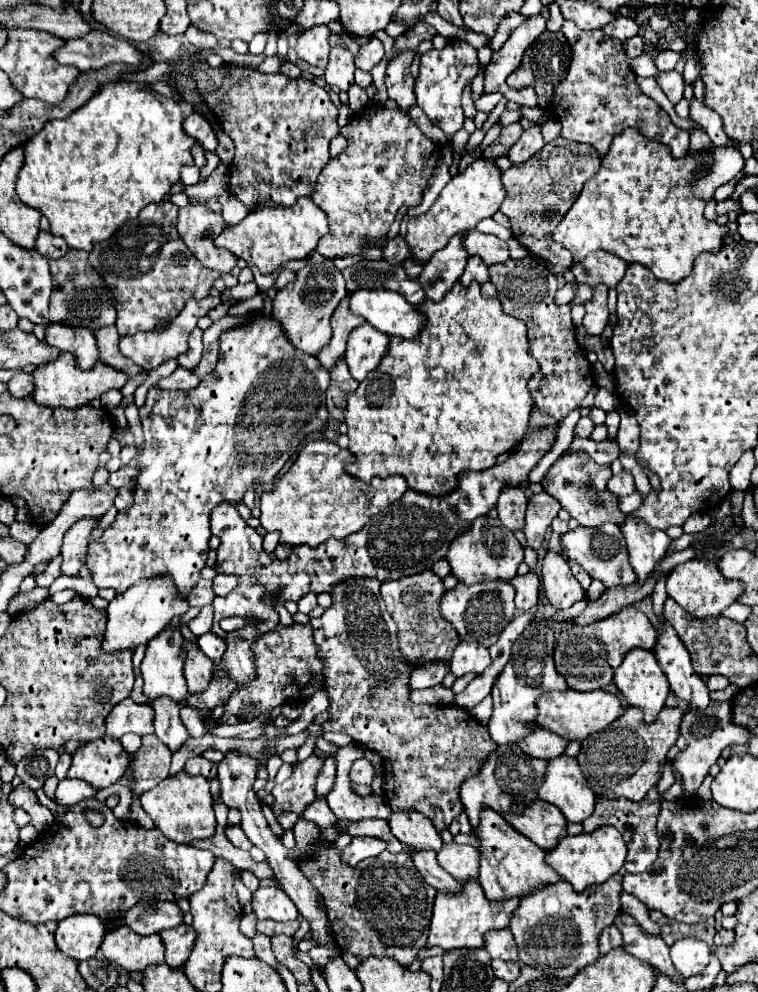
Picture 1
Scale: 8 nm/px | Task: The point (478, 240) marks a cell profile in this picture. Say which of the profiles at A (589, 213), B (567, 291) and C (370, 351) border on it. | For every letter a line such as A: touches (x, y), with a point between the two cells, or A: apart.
A: apart
B: apart
C: apart

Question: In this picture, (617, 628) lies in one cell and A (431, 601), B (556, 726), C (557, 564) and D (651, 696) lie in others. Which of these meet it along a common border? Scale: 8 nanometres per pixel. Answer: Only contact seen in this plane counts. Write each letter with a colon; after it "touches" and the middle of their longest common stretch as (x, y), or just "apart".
A: apart
B: touches (584, 691)
C: apart
D: touches (626, 654)

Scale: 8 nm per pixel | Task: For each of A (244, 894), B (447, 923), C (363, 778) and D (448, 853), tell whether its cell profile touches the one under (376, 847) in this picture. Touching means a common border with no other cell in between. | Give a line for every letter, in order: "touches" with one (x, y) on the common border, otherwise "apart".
A: apart
B: apart
C: apart
D: apart

